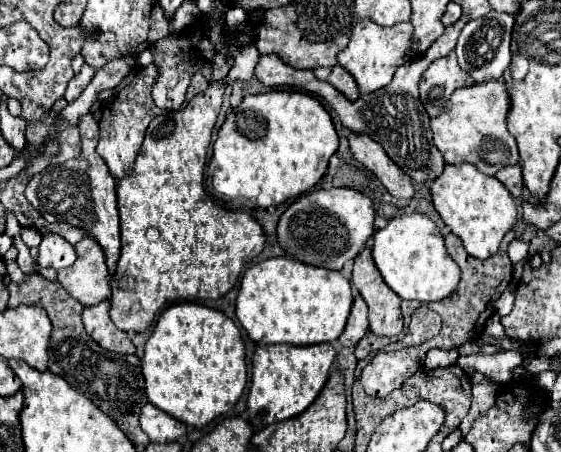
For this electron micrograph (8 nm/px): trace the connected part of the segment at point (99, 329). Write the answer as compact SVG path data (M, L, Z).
M101 301L95 307L83 309L83 325L85 333L91 335L103 349L117 351L117 353L135 353L135 345L131 343L129 335L121 329L115 329L109 317L111 301Z

